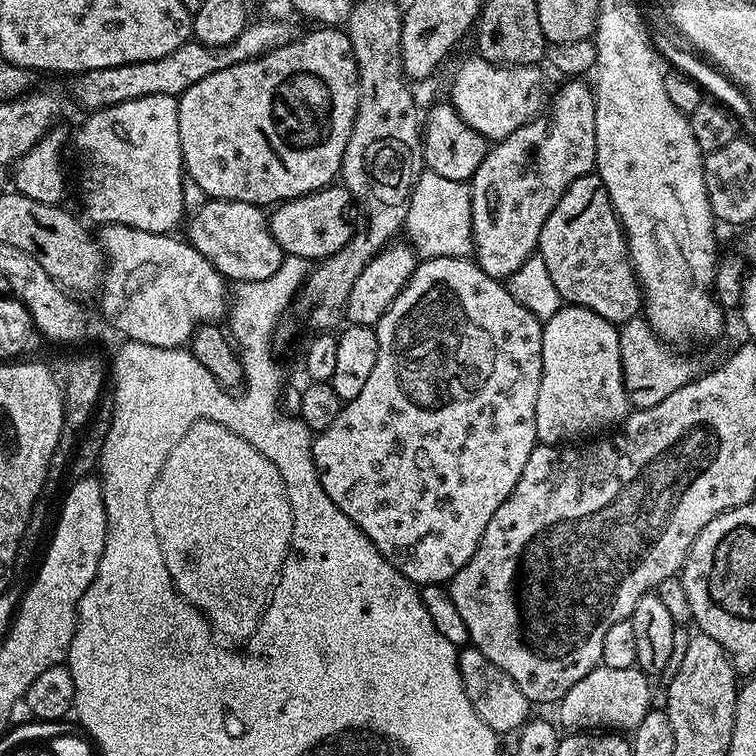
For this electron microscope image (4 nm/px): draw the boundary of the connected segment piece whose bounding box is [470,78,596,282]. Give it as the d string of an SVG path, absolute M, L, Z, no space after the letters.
M572 78L556 92L556 97L547 105L546 110L541 111L540 115L535 116L528 124L523 124L518 130L514 130L514 134L510 134L506 138L495 141L489 147L486 158L482 158L482 166L478 166L478 170L473 174L470 187L472 190L472 243L474 245L474 259L476 265L486 274L490 274L496 280L504 282L512 277L518 270L518 266L522 266L522 262L526 262L537 251L540 242L540 231L546 222L546 218L550 218L550 210L554 210L554 206L558 206L558 198L562 198L562 194L570 186L570 182L574 182L579 176L587 176L593 171L596 162L596 135L594 134L594 92L591 87L584 85L585 81L580 78Z

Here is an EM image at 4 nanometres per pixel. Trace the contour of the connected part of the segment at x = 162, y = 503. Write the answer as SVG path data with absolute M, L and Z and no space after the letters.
M200 420L177 442L174 450L170 450L170 454L150 490L148 505L150 506L150 518L154 521L154 534L158 534L162 558L166 562L166 570L170 570L172 584L180 591L184 599L189 600L193 606L204 613L204 619L208 621L217 637L225 636L229 640L227 643L232 646L243 645L255 634L257 626L260 625L260 618L264 615L264 609L268 607L268 598L280 575L280 567L284 565L284 560L290 555L292 511L290 510L290 498L286 498L286 486L282 482L282 474L278 474L276 467L261 452L254 450L254 446L250 446L250 442L246 442L226 426L213 420Z

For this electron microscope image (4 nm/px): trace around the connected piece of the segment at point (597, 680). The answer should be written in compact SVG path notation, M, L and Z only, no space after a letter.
M597 665L558 702L557 723L563 731L570 734L599 730L630 732L651 711L650 684L649 677L637 667L615 670L614 667Z

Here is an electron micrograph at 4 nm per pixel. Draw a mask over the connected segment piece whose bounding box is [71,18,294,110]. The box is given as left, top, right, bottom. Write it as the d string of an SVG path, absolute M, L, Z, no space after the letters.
M260 18L260 21L250 22L230 42L221 48L208 48L205 44L189 42L178 46L174 54L166 54L166 58L154 58L150 62L134 62L126 66L110 66L102 70L90 70L71 77L72 96L81 104L84 110L109 108L118 102L130 102L134 98L146 98L154 94L166 94L179 98L194 82L202 82L209 74L218 74L218 70L226 70L235 64L241 64L247 60L257 60L259 56L265 56L270 50L280 48L290 43L294 38L291 19L270 20Z

